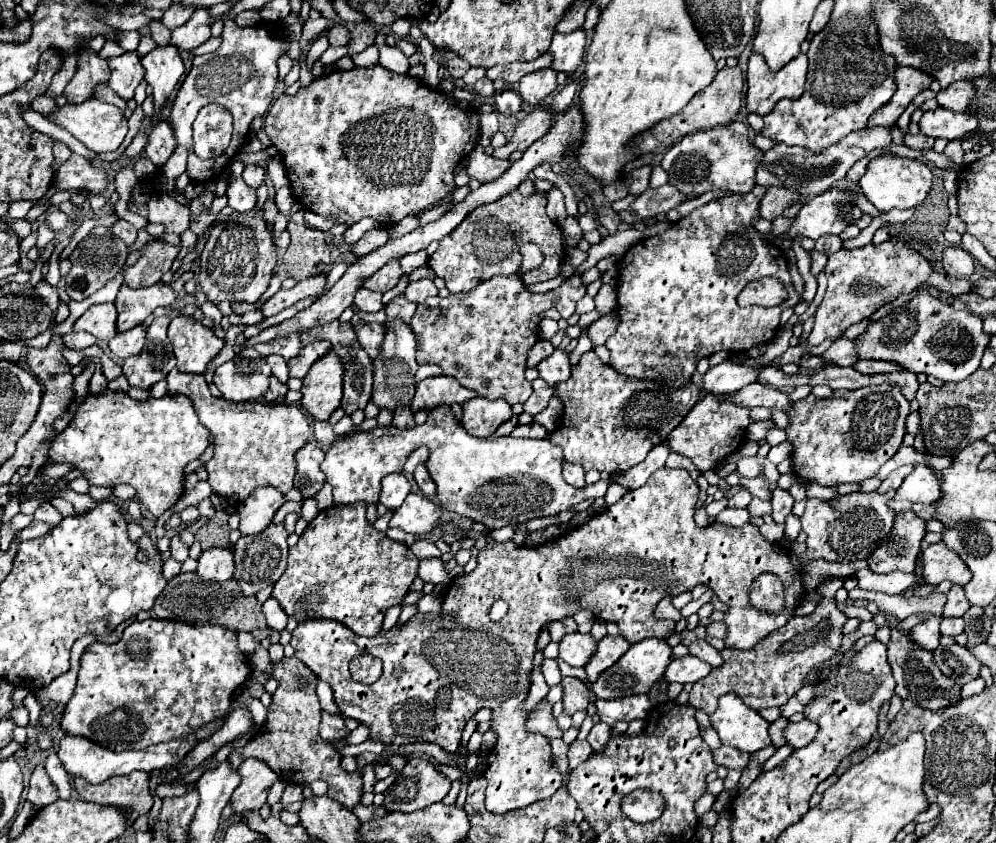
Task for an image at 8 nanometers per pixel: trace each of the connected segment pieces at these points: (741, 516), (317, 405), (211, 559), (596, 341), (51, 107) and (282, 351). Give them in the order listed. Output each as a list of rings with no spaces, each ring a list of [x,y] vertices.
[[[725,508],[723,512],[715,516],[717,522],[727,524],[727,526],[743,526],[749,522],[749,518],[751,518],[749,510],[737,510],[737,508]]]
[[[331,348],[317,364],[313,364],[303,378],[301,406],[315,418],[327,420],[341,404],[343,388],[343,360]]]
[[[209,548],[199,556],[197,574],[203,580],[223,582],[233,572],[233,552],[229,548]]]
[[[615,314],[601,316],[597,322],[593,322],[593,324],[589,326],[589,332],[587,332],[587,334],[591,336],[591,340],[593,340],[593,346],[605,344],[605,340],[615,334],[617,324],[619,324],[619,320],[617,320]]]
[[[46,95],[38,96],[31,104],[32,109],[43,115],[45,118],[55,111],[56,103],[54,100]]]
[[[299,336],[275,338],[273,342],[267,342],[267,344],[259,344],[259,346],[255,346],[255,350],[259,350],[263,356],[279,354],[279,356],[283,356],[285,360],[291,360],[291,358],[295,358],[295,356],[303,350],[303,342],[301,342]]]

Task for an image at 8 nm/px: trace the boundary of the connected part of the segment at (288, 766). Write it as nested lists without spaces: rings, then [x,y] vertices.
[[[295,656],[283,658],[273,666],[273,676],[279,680],[279,688],[273,694],[273,702],[269,706],[269,718],[261,730],[255,732],[251,744],[243,748],[243,752],[231,752],[229,764],[237,768],[243,760],[255,758],[265,762],[283,782],[303,784],[307,780],[325,780],[329,784],[329,796],[337,802],[343,802],[347,808],[353,808],[361,802],[361,776],[357,772],[345,772],[339,766],[339,752],[335,752],[329,744],[319,740],[319,720],[321,706],[315,694],[317,676]]]

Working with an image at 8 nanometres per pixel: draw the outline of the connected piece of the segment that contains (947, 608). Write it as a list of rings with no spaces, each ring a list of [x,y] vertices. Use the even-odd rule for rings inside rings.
[[[953,586],[951,594],[947,594],[947,602],[943,606],[943,618],[963,616],[969,610],[969,600],[965,598],[965,590],[961,586]]]

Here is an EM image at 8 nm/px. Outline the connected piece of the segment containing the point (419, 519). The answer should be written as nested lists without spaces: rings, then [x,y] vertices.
[[[409,494],[405,504],[393,510],[393,518],[389,520],[389,528],[401,528],[415,536],[431,532],[439,524],[441,508],[435,506],[429,498],[421,494]]]

